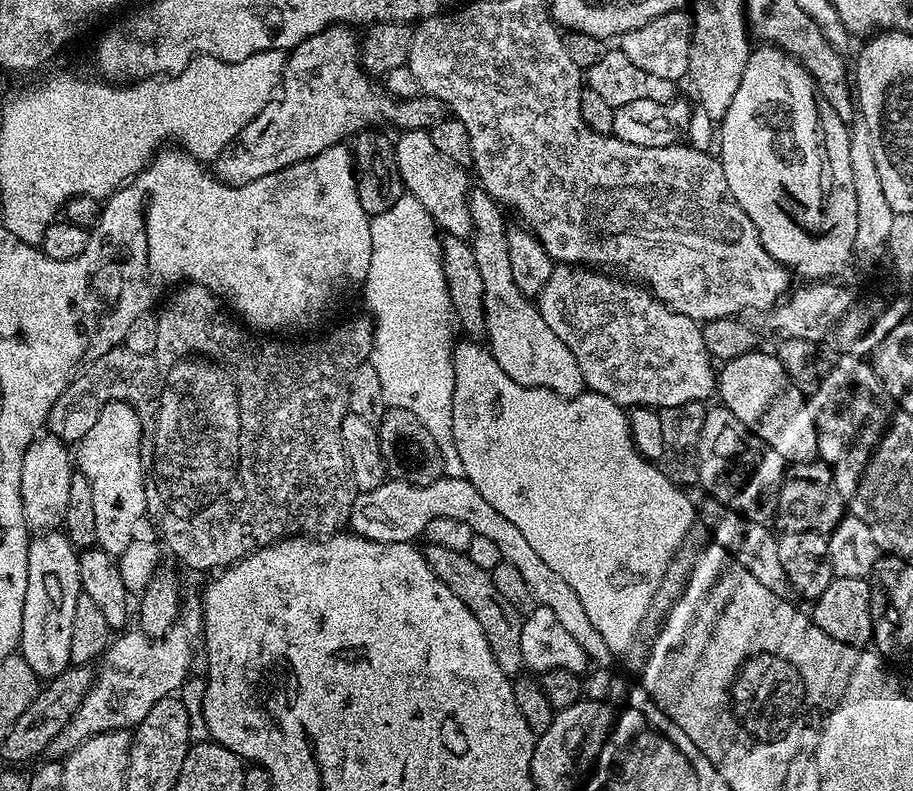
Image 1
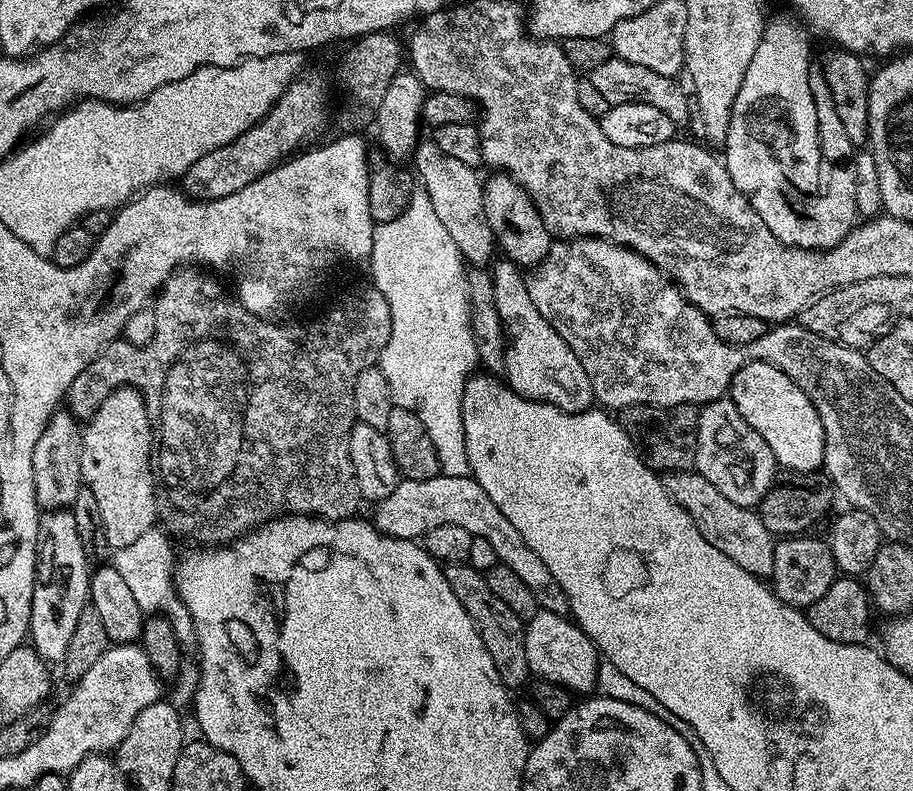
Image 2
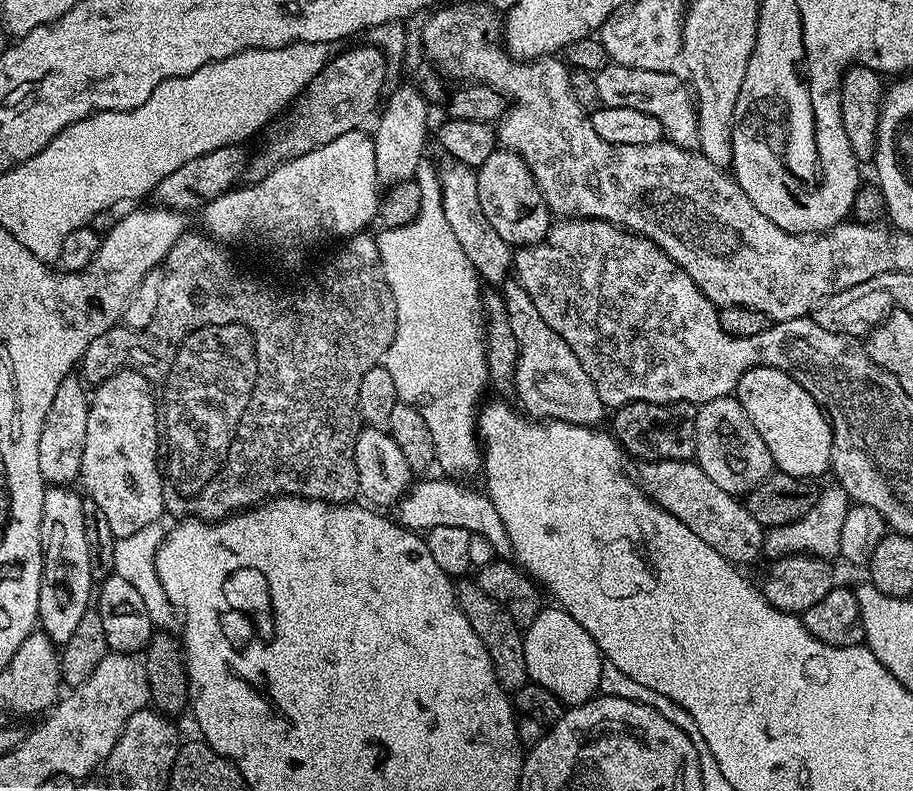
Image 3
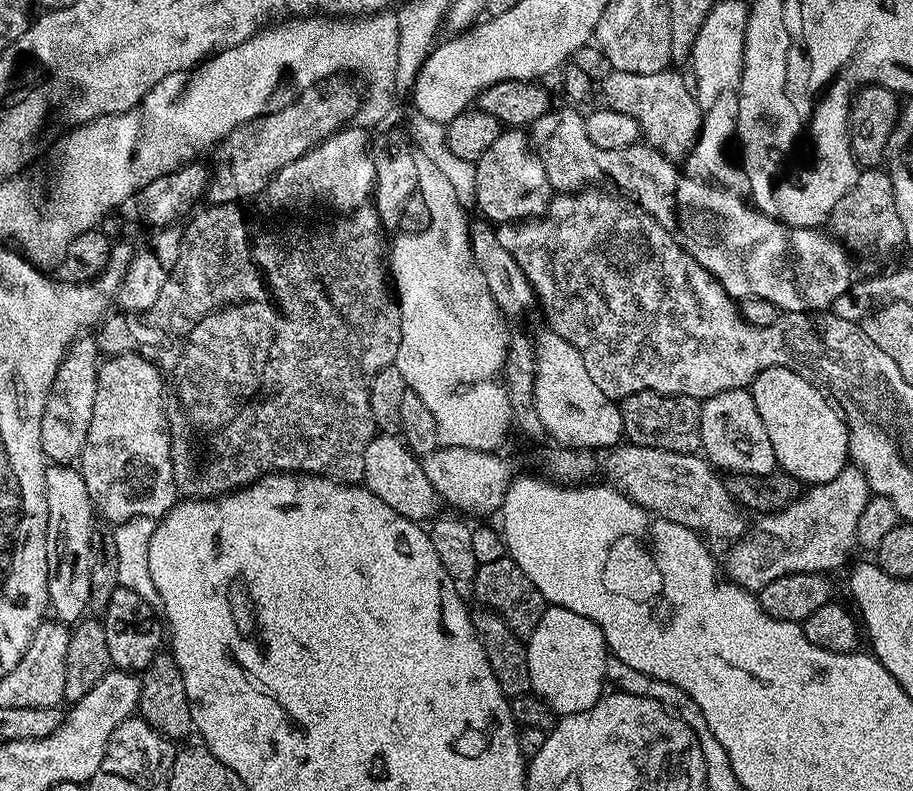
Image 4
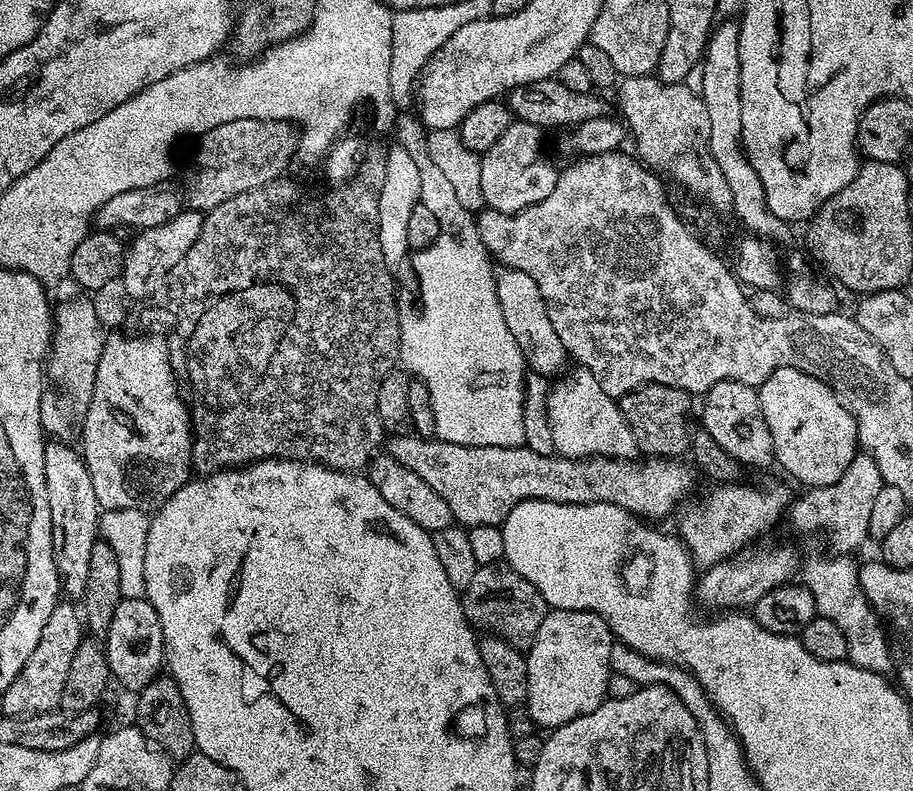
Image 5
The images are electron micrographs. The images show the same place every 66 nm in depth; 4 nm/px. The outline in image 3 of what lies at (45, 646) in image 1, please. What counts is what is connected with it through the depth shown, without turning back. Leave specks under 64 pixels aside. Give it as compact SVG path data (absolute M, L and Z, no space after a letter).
M68 486L49 487L42 502L44 573L38 594L38 624L57 646L63 646L70 634L74 634L82 614L90 610L88 599L94 596L90 554L86 550L86 525L82 522L82 496L72 490Z

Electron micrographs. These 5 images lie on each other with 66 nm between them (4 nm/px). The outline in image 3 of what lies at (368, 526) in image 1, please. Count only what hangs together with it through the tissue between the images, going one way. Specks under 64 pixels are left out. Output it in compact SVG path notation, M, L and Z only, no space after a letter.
M455 479L424 480L413 483L408 493L401 498L398 511L398 523L403 528L410 528L414 532L427 534L434 526L459 526L474 536L486 538L490 546L494 546L497 557L508 558L513 555L510 534L506 534L506 526L502 522L494 502L487 494L475 492L472 488L463 488L455 484Z

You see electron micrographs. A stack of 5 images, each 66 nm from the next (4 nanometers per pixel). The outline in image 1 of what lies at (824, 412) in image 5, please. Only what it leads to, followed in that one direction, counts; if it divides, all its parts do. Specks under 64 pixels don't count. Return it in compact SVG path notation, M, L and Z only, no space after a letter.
M757 350L742 354L733 360L723 361L718 372L719 396L719 403L728 408L730 414L734 414L734 418L738 418L738 422L742 422L742 426L746 426L758 438L762 438L762 442L766 442L766 446L778 450L778 454L785 462L806 464L817 455L816 423L812 417L812 411L808 408L800 387L791 380L788 372L782 366L779 355L772 353L771 356L768 352Z

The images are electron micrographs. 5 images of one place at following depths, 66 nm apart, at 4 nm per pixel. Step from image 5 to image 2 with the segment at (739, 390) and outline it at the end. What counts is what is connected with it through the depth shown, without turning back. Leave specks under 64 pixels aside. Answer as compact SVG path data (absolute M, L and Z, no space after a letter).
M721 398L700 408L694 468L706 478L706 482L710 482L710 486L716 487L725 498L730 498L730 502L751 509L755 509L770 491L778 473L770 446L766 446L762 434L758 434L742 414L738 414L738 406L734 406L731 398Z

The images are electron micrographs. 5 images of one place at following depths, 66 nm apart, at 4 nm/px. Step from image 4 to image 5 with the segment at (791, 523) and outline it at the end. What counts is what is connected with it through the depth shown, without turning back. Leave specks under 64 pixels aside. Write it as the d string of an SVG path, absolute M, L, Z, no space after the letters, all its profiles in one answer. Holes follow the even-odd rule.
M857 454L854 462L846 466L846 474L838 482L821 488L809 488L801 500L793 499L790 504L792 524L796 528L821 528L832 543L831 551L836 554L852 554L863 540L869 539L868 526L874 498L885 482L880 477L874 458L867 454ZM776 548L773 552L756 552L749 560L733 558L723 560L711 568L701 571L694 584L694 596L699 607L712 610L748 610L770 590L791 581L801 567L801 557L796 557L792 548ZM701 575L701 576L700 576ZM704 607L704 608L703 608Z

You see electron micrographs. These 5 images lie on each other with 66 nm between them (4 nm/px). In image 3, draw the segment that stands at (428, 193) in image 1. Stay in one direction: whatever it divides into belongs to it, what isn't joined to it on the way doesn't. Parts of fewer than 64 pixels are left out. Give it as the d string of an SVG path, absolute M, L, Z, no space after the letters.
M448 162L445 165L444 168L442 166L439 169L439 178L444 214L448 223L481 281L490 286L503 285L514 266L513 247L504 238L499 237L498 230L491 225L486 214L483 213L482 206L479 205L475 171L455 162Z

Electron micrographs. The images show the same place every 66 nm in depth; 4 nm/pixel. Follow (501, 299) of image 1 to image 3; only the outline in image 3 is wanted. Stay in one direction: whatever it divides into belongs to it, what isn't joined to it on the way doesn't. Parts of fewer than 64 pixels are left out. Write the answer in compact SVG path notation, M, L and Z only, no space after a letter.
M508 282L503 285L502 295L505 302L506 314L509 315L510 327L513 330L513 336L518 340L520 353L518 354L517 372L516 372L516 393L515 399L520 399L519 407L523 409L529 417L547 418L548 420L561 420L567 424L587 424L589 426L599 425L600 419L606 416L606 406L602 398L598 398L598 390L594 382L590 382L590 374L582 370L582 362L566 346L566 342L550 326L546 326L546 318L538 314L538 306L530 302L530 294L519 282Z

